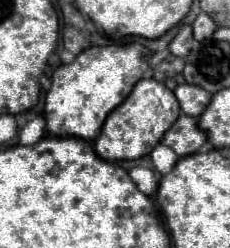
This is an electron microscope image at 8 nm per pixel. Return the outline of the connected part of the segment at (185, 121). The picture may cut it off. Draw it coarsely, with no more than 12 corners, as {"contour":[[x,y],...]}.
{"contour":[[185,114],[165,132],[161,144],[179,158],[195,154],[207,134]]}

